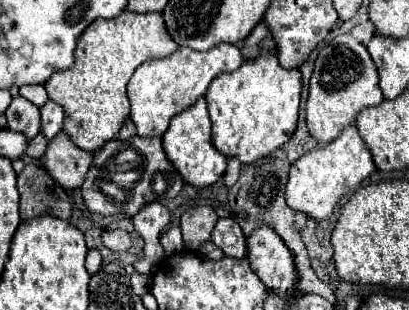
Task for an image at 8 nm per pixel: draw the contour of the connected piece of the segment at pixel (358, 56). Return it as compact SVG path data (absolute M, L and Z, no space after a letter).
M349 33L337 35L329 45L319 51L315 61L315 71L311 75L309 99L305 105L307 113L307 129L309 135L319 143L331 143L339 137L339 133L355 123L355 115L365 107L375 107L383 101L383 93L379 89L379 75L375 63L367 49L355 41Z

